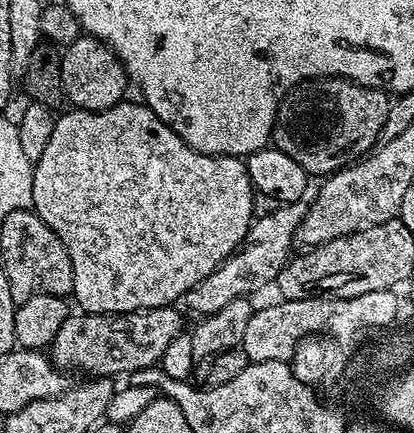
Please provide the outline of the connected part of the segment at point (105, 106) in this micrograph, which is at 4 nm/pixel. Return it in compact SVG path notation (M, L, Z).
M81 36L73 40L61 54L61 84L63 97L72 107L80 110L108 110L124 101L129 87L127 69L123 61L100 38Z

